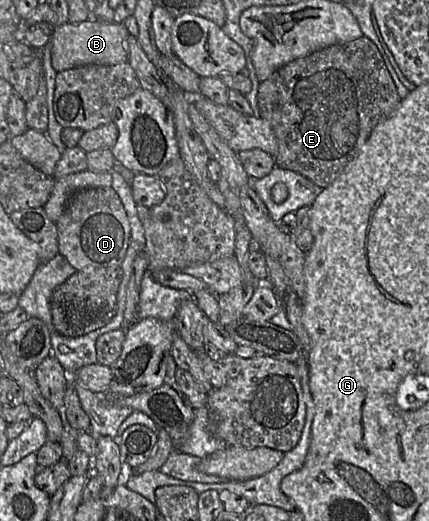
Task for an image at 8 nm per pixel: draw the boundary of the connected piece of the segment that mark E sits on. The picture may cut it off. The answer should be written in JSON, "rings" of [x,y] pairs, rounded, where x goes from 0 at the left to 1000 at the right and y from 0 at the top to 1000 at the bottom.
{"rings":[[[848,69],[676,117],[606,157],[599,180],[606,226],[629,236],[646,271],[641,317],[704,336],[751,363],[774,353],[825,309],[867,250],[935,192],[883,92]]]}

